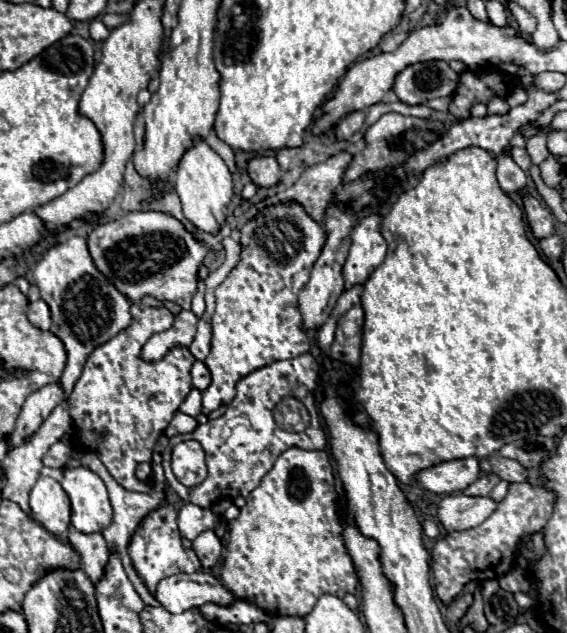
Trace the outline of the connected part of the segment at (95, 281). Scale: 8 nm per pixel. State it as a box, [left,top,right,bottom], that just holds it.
[32,234,130,392]

